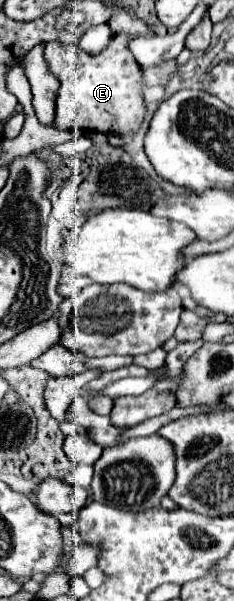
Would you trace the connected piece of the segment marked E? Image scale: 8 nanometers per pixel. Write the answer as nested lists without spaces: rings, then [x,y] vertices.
[[[116,33],[110,45],[102,53],[92,57],[82,49],[78,49],[76,57],[70,57],[70,47],[64,47],[56,41],[44,45],[46,65],[50,73],[56,75],[56,79],[60,81],[56,97],[56,117],[52,123],[54,129],[78,133],[98,131],[104,135],[122,137],[132,137],[138,133],[146,115],[146,105],[142,97],[144,77],[140,65],[128,49],[130,39],[132,35]]]

